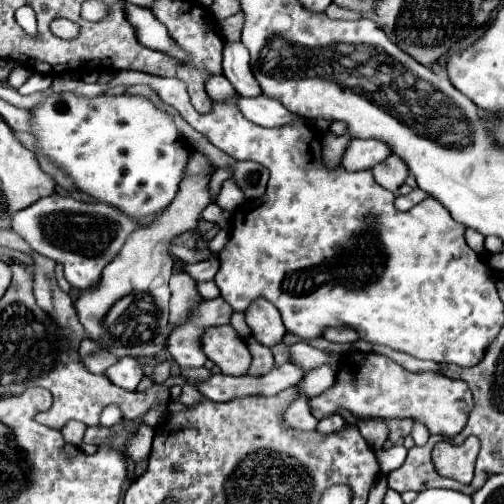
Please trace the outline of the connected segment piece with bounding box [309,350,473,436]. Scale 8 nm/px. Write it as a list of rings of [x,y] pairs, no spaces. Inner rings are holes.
[[[347,350],[341,354],[335,384],[323,394],[309,398],[309,406],[319,420],[347,410],[357,418],[411,418],[427,426],[431,434],[455,436],[467,424],[473,398],[469,400],[469,386],[463,380],[433,372],[413,374],[383,354]]]

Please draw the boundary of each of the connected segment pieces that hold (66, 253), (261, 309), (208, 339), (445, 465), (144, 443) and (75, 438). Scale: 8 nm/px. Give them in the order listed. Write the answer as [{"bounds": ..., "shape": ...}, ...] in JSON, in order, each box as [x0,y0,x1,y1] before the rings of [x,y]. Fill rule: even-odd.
[{"bounds":[13,194,137,290],"shape":[[[59,194],[41,198],[33,206],[29,206],[13,216],[13,230],[19,236],[23,236],[37,254],[43,254],[55,262],[61,262],[65,268],[67,282],[79,290],[89,290],[99,284],[101,270],[117,256],[117,252],[125,244],[127,236],[135,228],[137,228],[137,222],[131,220],[129,216],[121,214],[121,210],[115,210],[113,206],[107,206],[103,202],[81,202],[81,200],[75,200],[73,196],[59,196]]]},{"bounds":[245,298,285,346],"shape":[[[257,298],[251,302],[251,306],[245,310],[247,324],[253,330],[253,336],[265,344],[265,346],[275,346],[283,340],[285,336],[285,326],[281,320],[279,310],[265,298]]]},{"bounds":[201,326,251,376],"shape":[[[215,326],[201,336],[201,350],[215,362],[223,374],[245,376],[251,366],[251,354],[245,340],[233,330],[233,326]]]},{"bounds":[433,436,481,484],"shape":[[[475,436],[465,438],[465,442],[459,446],[453,446],[449,442],[437,442],[433,448],[433,464],[441,476],[469,484],[473,478],[479,446],[481,444]]]},{"bounds":[125,424,153,464],"shape":[[[141,424],[137,428],[137,432],[133,434],[129,446],[125,446],[127,458],[131,462],[135,462],[135,464],[141,462],[141,460],[145,460],[149,456],[149,452],[151,452],[151,442],[153,442],[153,430],[149,426]]]},{"bounds":[61,420,87,446],"shape":[[[73,420],[73,422],[69,422],[65,428],[61,428],[65,440],[67,440],[69,444],[73,444],[73,446],[81,446],[85,430],[87,430],[87,426],[85,426],[83,422],[77,422],[77,420]]]}]

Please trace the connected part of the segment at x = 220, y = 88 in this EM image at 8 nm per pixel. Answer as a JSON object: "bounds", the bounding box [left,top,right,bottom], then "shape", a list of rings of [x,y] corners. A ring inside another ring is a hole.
{"bounds":[205,74,237,102],"shape":[[[223,74],[211,76],[207,80],[205,88],[207,88],[207,94],[211,96],[213,102],[227,102],[229,98],[233,98],[233,94],[237,94],[235,88],[233,88],[233,84]]]}

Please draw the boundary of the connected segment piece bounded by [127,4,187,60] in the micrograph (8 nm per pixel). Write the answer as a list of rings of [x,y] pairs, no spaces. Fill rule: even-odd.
[[[127,4],[127,18],[135,26],[137,38],[143,46],[159,52],[167,52],[179,60],[187,58],[187,54],[169,38],[167,28],[149,12],[149,8]]]

